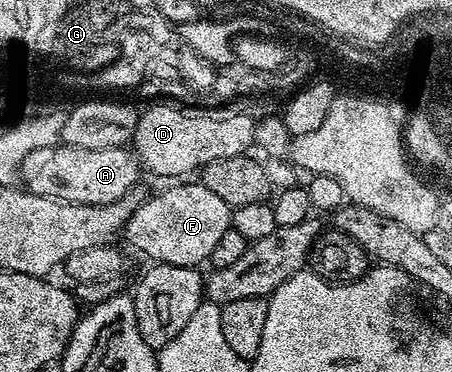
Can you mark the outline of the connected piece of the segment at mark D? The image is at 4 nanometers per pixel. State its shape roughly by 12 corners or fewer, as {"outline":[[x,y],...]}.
{"outline":[[154,104],[132,152],[186,178],[243,155],[255,117],[230,106]]}

